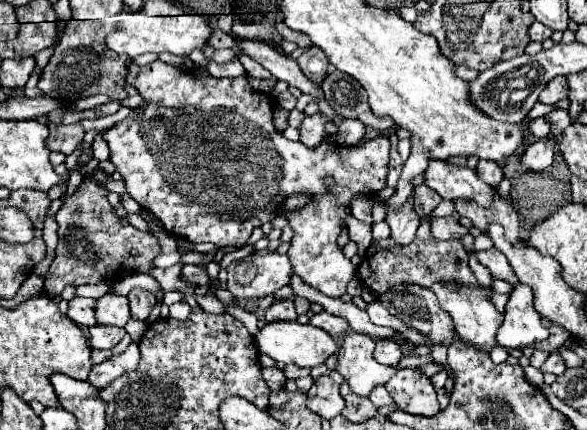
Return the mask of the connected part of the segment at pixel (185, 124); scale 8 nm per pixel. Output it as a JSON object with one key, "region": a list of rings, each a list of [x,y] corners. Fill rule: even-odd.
{"region":[[[155,61],[155,63],[149,63],[145,67],[139,67],[139,65],[129,65],[129,77],[127,77],[127,83],[137,87],[139,93],[143,95],[145,99],[145,105],[141,105],[131,117],[127,117],[125,121],[117,123],[115,127],[111,127],[103,137],[105,141],[109,143],[109,149],[111,149],[111,161],[115,163],[117,171],[123,175],[123,181],[125,181],[125,187],[127,187],[127,193],[147,211],[151,211],[161,223],[163,227],[171,233],[171,235],[179,235],[179,237],[187,237],[189,241],[193,243],[215,243],[217,247],[227,247],[227,245],[237,245],[237,247],[243,247],[249,237],[251,237],[251,231],[263,223],[271,223],[273,217],[281,211],[283,203],[287,197],[291,195],[309,195],[311,201],[305,203],[303,207],[299,207],[297,211],[287,211],[287,221],[289,221],[289,227],[293,229],[293,239],[291,239],[291,247],[287,251],[289,259],[291,259],[291,265],[293,265],[293,273],[297,273],[305,283],[309,283],[311,287],[319,289],[323,295],[329,295],[329,297],[341,297],[345,291],[347,291],[347,283],[351,281],[353,277],[353,263],[343,255],[343,251],[339,249],[337,245],[337,237],[341,235],[341,231],[347,227],[347,217],[351,215],[351,201],[355,195],[373,195],[377,191],[381,191],[385,187],[385,177],[387,177],[387,165],[389,165],[389,139],[387,137],[375,137],[375,139],[369,139],[369,141],[363,141],[359,145],[353,145],[353,147],[347,147],[347,145],[335,145],[335,143],[327,143],[323,141],[319,147],[311,149],[307,145],[303,145],[301,141],[289,141],[283,137],[283,133],[279,133],[275,127],[273,127],[273,113],[271,113],[271,97],[265,95],[265,93],[257,93],[249,87],[247,83],[247,77],[235,77],[235,79],[215,79],[215,77],[209,77],[209,79],[193,79],[191,73],[187,71],[181,71],[173,65],[167,65],[163,61]],[[325,177],[333,177],[333,187],[327,187],[325,185]]]}

